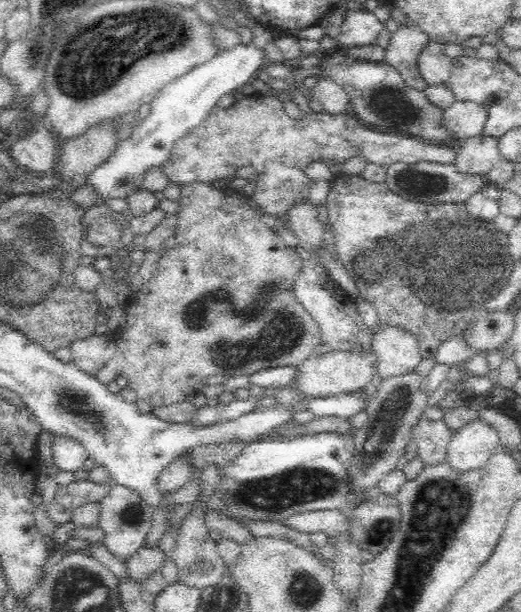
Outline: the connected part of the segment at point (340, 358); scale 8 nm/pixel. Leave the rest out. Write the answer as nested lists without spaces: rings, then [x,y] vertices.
[[[369,348],[360,352],[333,351],[307,358],[297,369],[295,390],[309,396],[326,396],[363,388],[375,374],[375,352]]]

